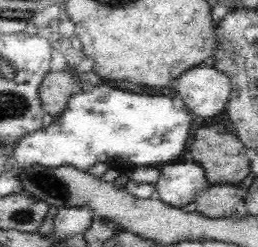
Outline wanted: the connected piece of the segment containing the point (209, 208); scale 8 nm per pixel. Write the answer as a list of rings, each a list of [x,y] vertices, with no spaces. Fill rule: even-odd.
[[[217,185],[209,186],[195,198],[196,211],[209,219],[221,219],[232,216],[236,211],[237,186]]]

